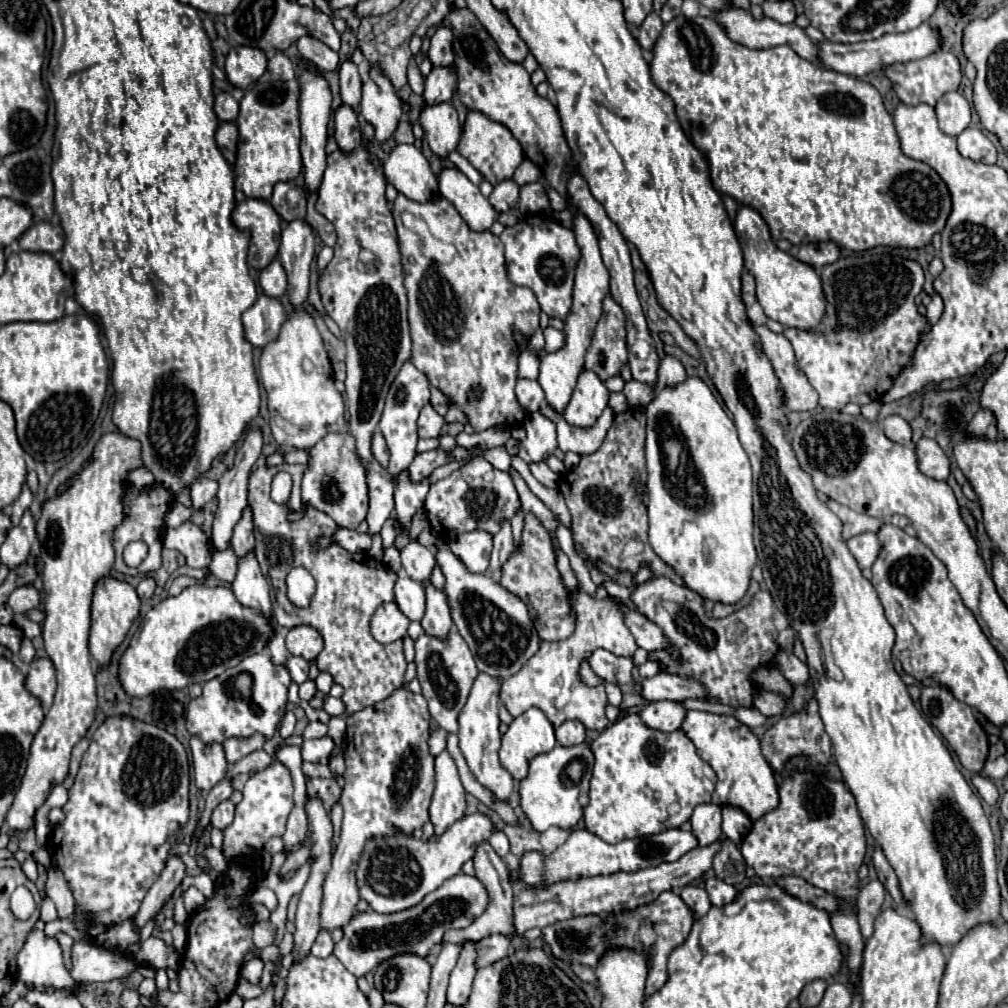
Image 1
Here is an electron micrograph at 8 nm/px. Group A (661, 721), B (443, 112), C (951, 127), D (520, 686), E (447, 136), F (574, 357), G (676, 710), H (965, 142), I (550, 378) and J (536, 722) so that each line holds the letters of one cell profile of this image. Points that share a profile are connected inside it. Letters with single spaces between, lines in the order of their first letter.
A G
B E
C
D
F I
H
J

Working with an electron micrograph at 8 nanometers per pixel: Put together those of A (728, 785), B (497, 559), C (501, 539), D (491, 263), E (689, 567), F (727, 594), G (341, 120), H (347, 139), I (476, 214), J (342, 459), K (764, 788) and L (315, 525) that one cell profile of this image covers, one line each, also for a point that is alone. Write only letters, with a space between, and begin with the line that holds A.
A K
B C
D
E F
G H
I
J
L

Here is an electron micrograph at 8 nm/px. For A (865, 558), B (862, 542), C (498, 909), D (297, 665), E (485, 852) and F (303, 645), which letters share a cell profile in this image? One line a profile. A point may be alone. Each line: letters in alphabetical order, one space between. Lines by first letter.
A B
C E
D
F

